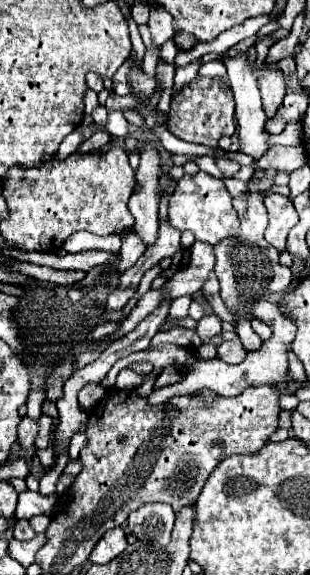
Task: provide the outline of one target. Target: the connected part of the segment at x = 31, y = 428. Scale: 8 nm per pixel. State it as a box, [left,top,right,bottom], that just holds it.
[17,417,39,449]

